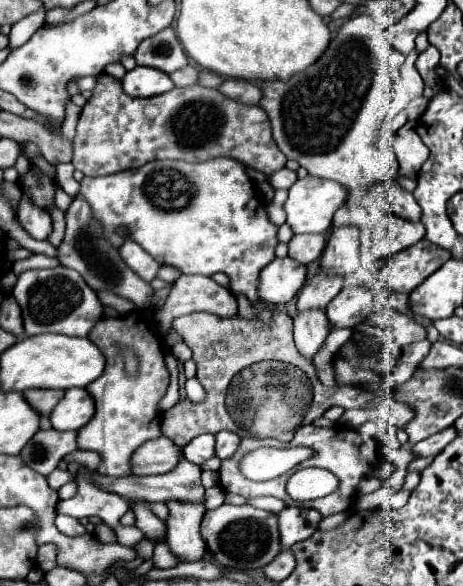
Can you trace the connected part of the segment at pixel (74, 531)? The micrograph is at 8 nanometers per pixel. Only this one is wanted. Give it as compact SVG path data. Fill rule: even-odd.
M57 515L55 517L55 527L63 533L63 535L81 535L85 533L85 527L73 519L73 517L67 517L67 515Z

